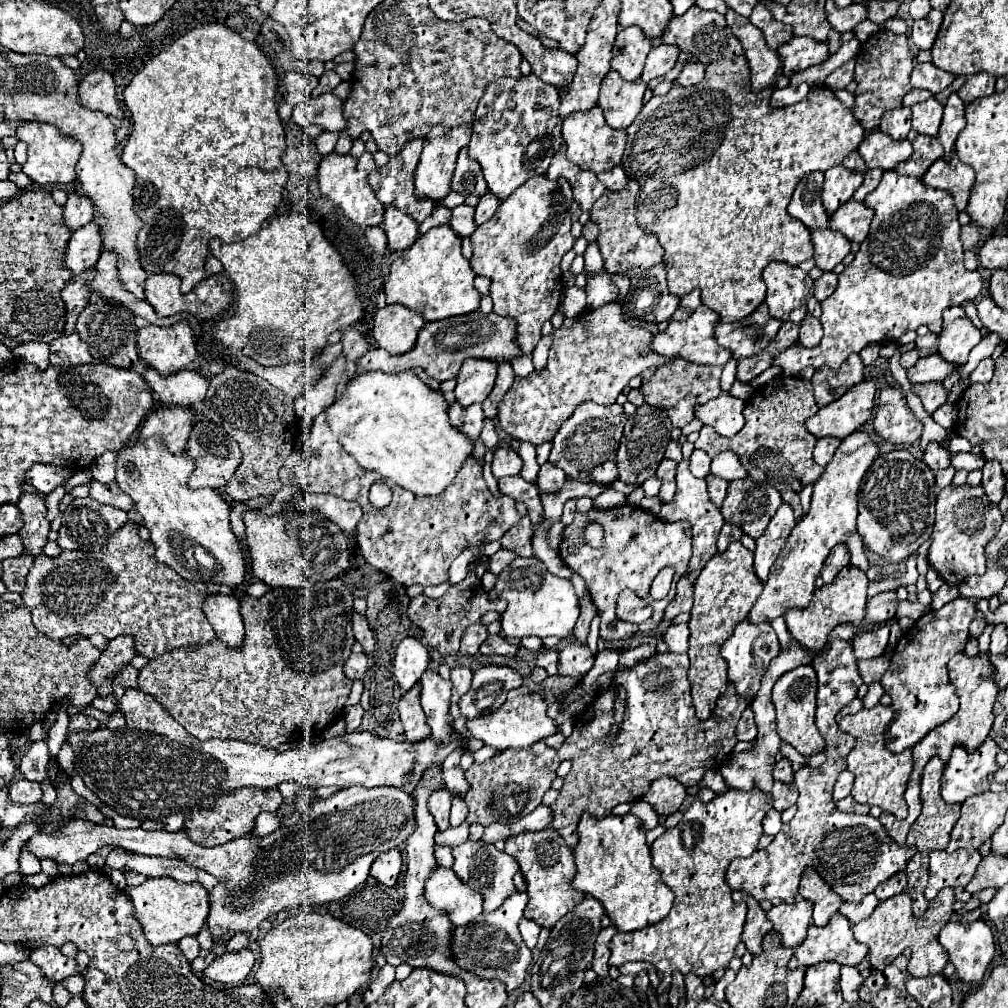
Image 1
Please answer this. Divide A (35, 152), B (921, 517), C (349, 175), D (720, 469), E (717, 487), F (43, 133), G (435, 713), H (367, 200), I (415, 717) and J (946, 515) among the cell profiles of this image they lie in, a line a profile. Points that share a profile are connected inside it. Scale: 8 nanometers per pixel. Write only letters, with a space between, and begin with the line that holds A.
A F
B
C H
D
E
G
I
J

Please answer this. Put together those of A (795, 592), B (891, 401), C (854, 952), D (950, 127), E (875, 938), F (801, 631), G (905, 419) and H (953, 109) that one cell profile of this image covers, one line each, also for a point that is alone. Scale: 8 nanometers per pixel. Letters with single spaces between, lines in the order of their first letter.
A
B G
C
D H
E
F

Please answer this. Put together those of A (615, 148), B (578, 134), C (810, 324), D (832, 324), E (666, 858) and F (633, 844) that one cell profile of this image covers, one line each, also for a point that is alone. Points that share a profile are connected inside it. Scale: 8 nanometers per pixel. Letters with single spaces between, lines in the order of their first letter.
A B
C
D
E
F

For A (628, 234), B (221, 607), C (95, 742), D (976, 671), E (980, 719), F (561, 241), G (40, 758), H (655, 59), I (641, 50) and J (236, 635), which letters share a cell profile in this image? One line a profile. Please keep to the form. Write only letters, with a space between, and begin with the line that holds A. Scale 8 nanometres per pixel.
A
B J
C
D E
F
G
H
I

